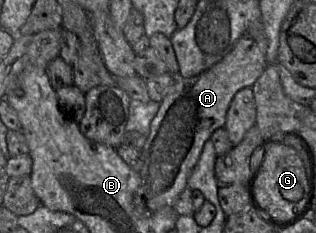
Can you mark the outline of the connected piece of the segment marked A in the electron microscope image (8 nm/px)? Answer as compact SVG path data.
M261 22L261 31L249 30L248 32L243 34L236 41L233 48L219 62L214 64L209 69L193 77L176 78L176 81L173 84L172 88L167 93L167 95L163 98L163 100L160 102L159 109L150 123L150 130L149 130L149 134L146 137L146 142L144 144L144 147L141 149L141 168L138 172L140 176L140 185L133 198L134 206L139 214L150 215L162 207L165 207L165 206L173 207L173 204L176 198L178 197L178 195L186 188L188 177L199 159L204 143L208 139L210 139L212 133L215 130L217 130L218 128L224 127L226 122L227 110L229 108L229 105L234 95L244 87L252 87L252 85L256 82L256 80L264 72L265 68L268 66L268 62L266 59L266 52L267 52L267 40L265 36L262 34L262 22Z

